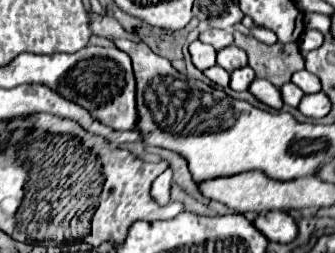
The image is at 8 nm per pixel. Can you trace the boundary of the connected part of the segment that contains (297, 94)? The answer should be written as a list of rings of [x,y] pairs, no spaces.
[[[287,82],[285,86],[281,86],[281,96],[283,96],[283,102],[285,102],[285,104],[289,104],[289,106],[299,106],[301,98],[305,96],[305,92],[303,92],[299,86],[295,86],[293,82]]]

